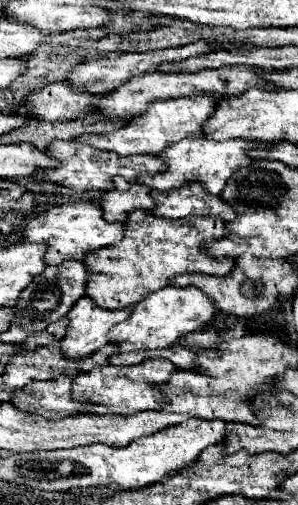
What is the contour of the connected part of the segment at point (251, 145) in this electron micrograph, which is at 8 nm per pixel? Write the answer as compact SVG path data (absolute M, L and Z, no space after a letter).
M203 137L183 139L175 145L169 145L165 153L157 155L157 157L163 157L163 161L167 161L167 169L165 173L157 173L155 177L151 177L149 187L155 187L157 191L171 191L171 189L179 189L185 183L201 183L203 189L211 191L213 195L219 195L227 179L235 171L253 163L253 159L247 157L247 151L261 149L261 147L271 147L271 145L257 143L257 141L245 141L245 139L231 139L231 141L209 141Z

